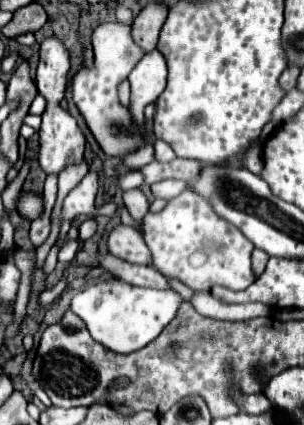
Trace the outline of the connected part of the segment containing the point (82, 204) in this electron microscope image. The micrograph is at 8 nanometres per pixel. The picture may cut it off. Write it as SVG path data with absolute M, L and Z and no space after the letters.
M87 174L63 200L63 206L59 210L59 226L63 222L69 222L81 214L93 214L95 212L95 194L97 194L97 174Z

